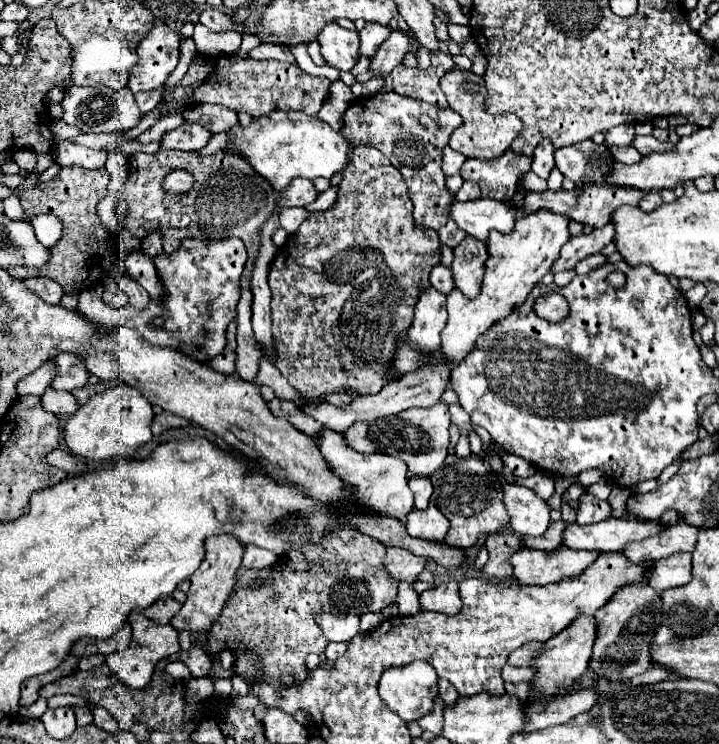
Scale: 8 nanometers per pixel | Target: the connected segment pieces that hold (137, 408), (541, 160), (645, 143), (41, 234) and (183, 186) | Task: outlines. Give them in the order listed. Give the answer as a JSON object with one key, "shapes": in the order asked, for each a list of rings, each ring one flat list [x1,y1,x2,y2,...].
{"shapes":[[[119,384,93,396,85,406,81,406,65,424,65,444,71,454,89,458,93,462,129,458,141,444,147,444,151,436,153,410,147,398,127,384]],[[543,140,543,142,535,148,535,152,533,152,533,164,531,164,531,170,533,170,539,178,543,178,543,180,547,180,549,172,555,168,553,152,555,152,555,148,553,148,551,140]],[[635,136,631,146,635,146,635,150,639,150,639,154,649,154,653,150,665,150,665,148,671,148,673,144,671,142,657,142,653,136]],[[41,214,31,219,35,236,43,246,51,248,62,236,63,226,53,214]],[[185,170,167,174,167,178,163,182,163,188,167,188,167,192,173,192,173,194,187,192,187,190,191,190,191,186,193,186,193,176]]]}

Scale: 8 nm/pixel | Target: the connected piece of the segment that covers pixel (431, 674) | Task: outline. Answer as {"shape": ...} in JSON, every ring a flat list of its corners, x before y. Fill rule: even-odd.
{"shape":[[411,662,407,666,395,666,383,672,379,680,379,696,383,698,387,708,401,716,405,722,419,720,433,708,433,700,437,698,437,680,439,676,429,662]]}

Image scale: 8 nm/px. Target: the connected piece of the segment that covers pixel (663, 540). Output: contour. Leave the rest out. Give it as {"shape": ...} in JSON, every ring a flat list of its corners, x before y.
{"shape":[[677,524,657,536,649,536,647,540,627,544,627,548,623,548,621,554,625,554,625,558,633,564,641,564,647,560,657,562,659,558,665,558,673,552,693,552,697,544,697,534,699,530,695,526]]}

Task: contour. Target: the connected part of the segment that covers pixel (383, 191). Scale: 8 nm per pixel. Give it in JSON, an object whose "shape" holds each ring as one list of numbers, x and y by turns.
{"shape":[[355,146,353,150,353,158,349,162,349,166,343,170,343,180,339,184,339,192,337,192,337,202,323,212,323,228,319,222,315,222,315,246,307,246,297,242,299,236,289,236,287,244,283,248,277,250,275,260,271,262,271,272,269,272,269,286,271,286,271,314,273,314,273,340,279,352,279,360,277,360,277,368,283,374,283,378,297,390,301,392,305,398,315,400,315,398,323,398,327,394,333,392,341,392,347,388,357,390,359,394,377,394,381,392,381,388,385,384,391,382,391,378,397,378,395,370,391,368,391,358,395,356,395,348,397,342,405,336,405,332,409,330,411,322,413,322,413,310,415,304,419,300,419,294,429,288,429,272,435,264,441,262,441,242,435,230,417,226,413,216,413,204,411,198,407,194,407,186,399,174,397,168,391,170,391,162,377,150,371,146]]}

